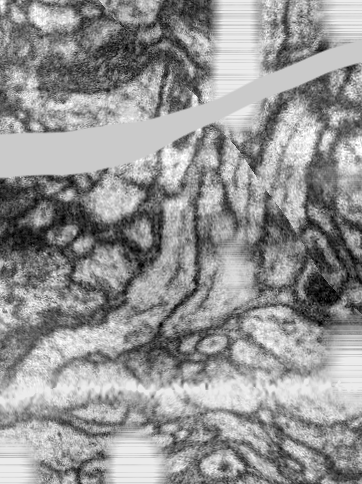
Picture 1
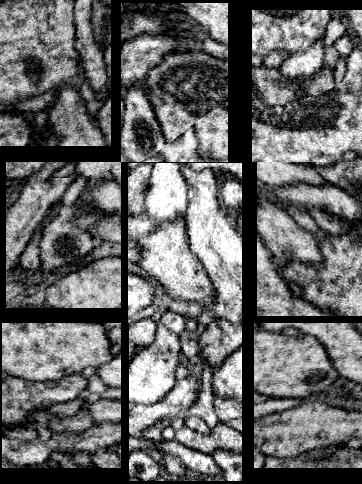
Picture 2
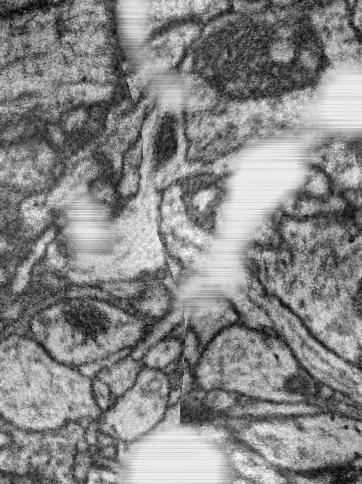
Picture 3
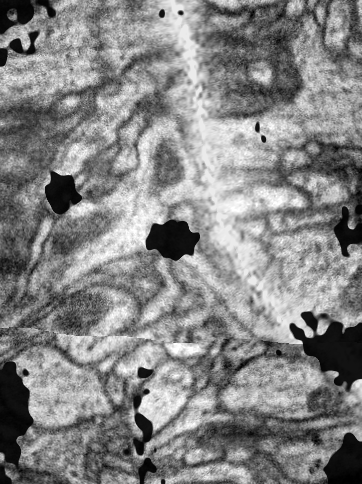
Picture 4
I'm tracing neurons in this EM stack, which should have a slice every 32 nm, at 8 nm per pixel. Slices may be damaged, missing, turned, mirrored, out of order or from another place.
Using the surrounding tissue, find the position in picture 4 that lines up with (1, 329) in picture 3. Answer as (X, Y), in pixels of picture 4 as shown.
(28, 339)

